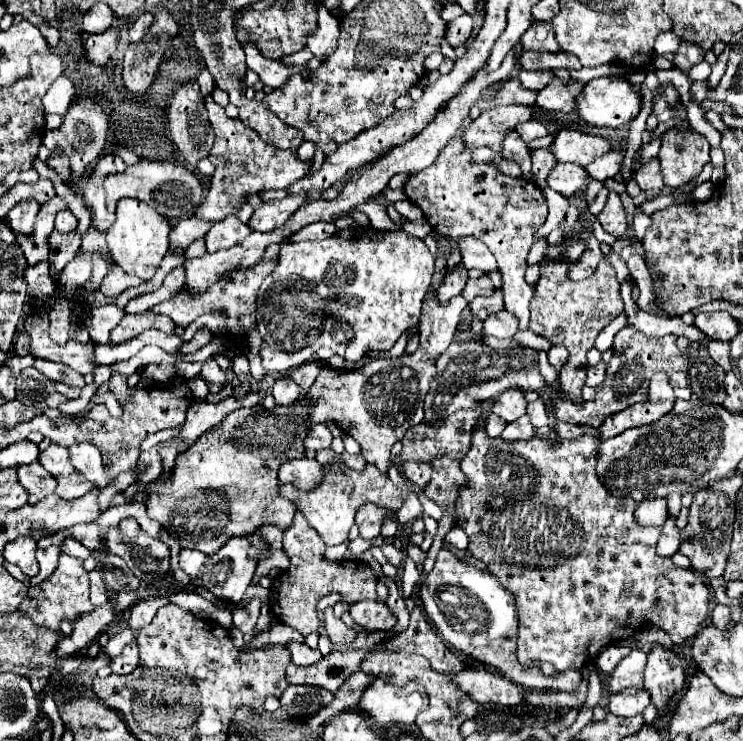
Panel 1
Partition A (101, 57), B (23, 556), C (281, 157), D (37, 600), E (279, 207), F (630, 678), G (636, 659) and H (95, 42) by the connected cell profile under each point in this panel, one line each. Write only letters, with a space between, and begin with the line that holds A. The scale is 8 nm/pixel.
A H
B
C
D
E
F G

